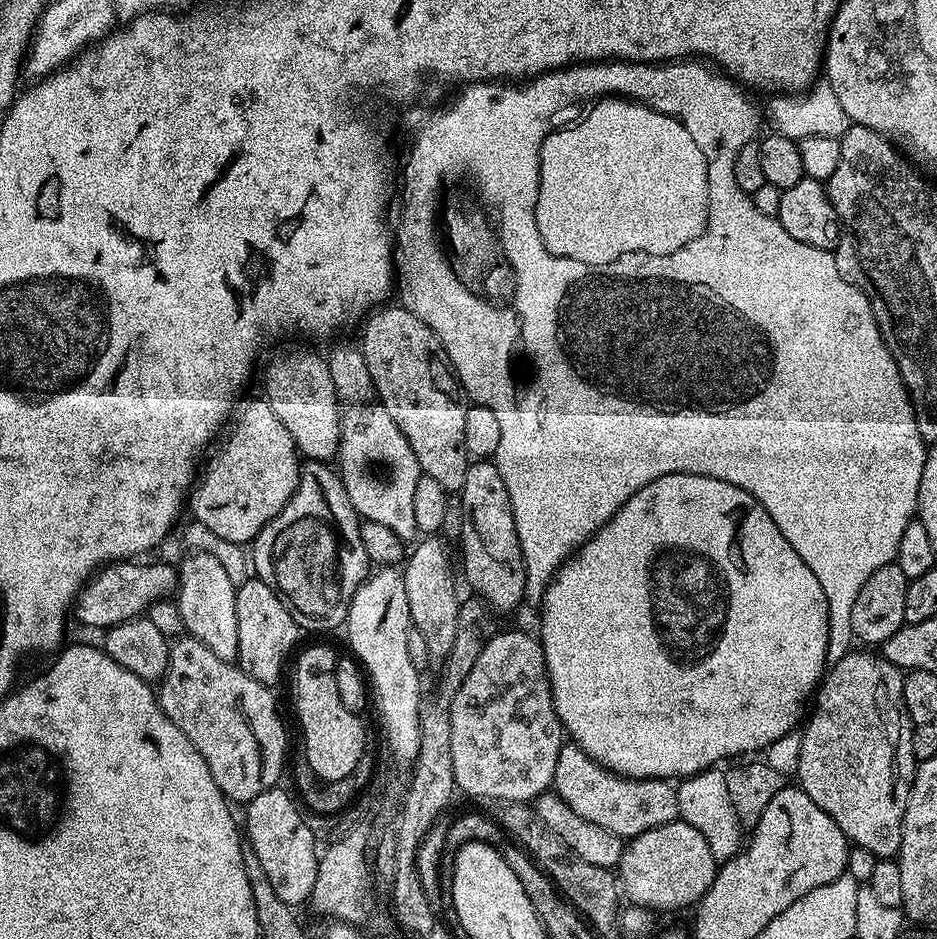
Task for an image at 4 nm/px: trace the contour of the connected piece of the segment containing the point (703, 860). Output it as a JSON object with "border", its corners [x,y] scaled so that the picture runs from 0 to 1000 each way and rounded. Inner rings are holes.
{"border":[[[725,871],[714,878],[702,880],[698,884],[689,884],[685,888],[673,891],[667,898],[666,908],[660,921],[660,946],[663,951],[671,954],[676,964],[699,969],[699,967],[730,967],[746,963],[747,957],[758,948],[764,934],[766,918],[762,909],[758,909],[758,899],[741,880]]]}

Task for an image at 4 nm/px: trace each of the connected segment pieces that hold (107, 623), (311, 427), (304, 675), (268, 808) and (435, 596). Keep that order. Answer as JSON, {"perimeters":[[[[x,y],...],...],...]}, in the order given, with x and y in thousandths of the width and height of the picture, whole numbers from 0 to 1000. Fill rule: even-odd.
{"perimeters":[[[[121,599],[106,606],[81,636],[79,656],[94,669],[114,671],[155,655],[158,646],[189,629],[190,609],[185,602],[149,600],[154,599]]],[[[312,371],[308,375],[297,376],[282,392],[282,417],[286,431],[292,441],[297,441],[297,449],[309,458],[309,466],[314,466],[316,480],[321,487],[347,492],[360,489],[365,430],[345,378],[340,379],[329,371]]],[[[333,686],[330,690],[321,689],[315,700],[316,712],[312,716],[312,741],[316,744],[316,763],[320,766],[320,780],[324,783],[322,796],[327,799],[327,807],[335,823],[345,830],[360,831],[369,829],[374,820],[382,816],[382,809],[391,801],[388,794],[388,771],[379,763],[380,758],[366,751],[366,745],[361,741],[361,732],[358,726],[358,711],[361,694],[350,686]]],[[[296,837],[266,852],[259,862],[258,882],[264,898],[271,909],[275,909],[275,918],[280,918],[280,927],[284,927],[284,935],[288,935],[288,944],[292,944],[292,952],[297,952],[297,956],[306,963],[328,964],[333,956],[342,921],[337,890],[324,874],[326,866],[318,859],[313,845],[302,843],[301,840]]],[[[465,569],[445,574],[444,585],[434,589],[433,600],[429,605],[440,669],[450,675],[457,699],[462,704],[465,702],[465,705],[472,705],[485,689],[485,675],[489,675],[489,654],[493,642],[492,636],[487,636],[487,613],[482,610],[478,584],[473,578],[478,580]]]]}

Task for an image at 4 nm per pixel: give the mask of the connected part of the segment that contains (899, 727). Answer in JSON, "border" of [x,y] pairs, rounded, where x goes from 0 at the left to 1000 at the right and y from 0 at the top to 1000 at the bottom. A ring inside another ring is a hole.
{"border":[[[910,692],[904,694],[893,707],[887,708],[880,715],[870,738],[869,749],[866,751],[867,764],[857,772],[858,781],[854,784],[854,810],[850,814],[850,826],[852,837],[860,846],[864,846],[864,850],[869,854],[869,858],[873,858],[882,867],[886,867],[886,871],[890,871],[890,875],[899,884],[899,888],[912,902],[920,905],[928,905],[928,909],[933,909],[937,914],[956,914],[961,909],[961,898],[963,897],[963,875],[967,867],[967,854],[971,850],[971,841],[973,834],[978,827],[978,816],[980,810],[972,799],[972,775],[973,770],[969,765],[968,754],[964,745],[964,726],[966,717],[962,712],[956,711],[945,703],[942,698],[935,696],[930,699],[930,693]]]}

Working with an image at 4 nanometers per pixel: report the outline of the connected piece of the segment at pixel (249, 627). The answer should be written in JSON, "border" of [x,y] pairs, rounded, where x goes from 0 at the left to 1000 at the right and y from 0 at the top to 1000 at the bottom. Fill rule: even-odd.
{"border":[[[266,616],[252,627],[252,653],[254,654],[254,709],[276,728],[295,731],[303,716],[303,702],[313,698],[317,689],[318,670],[314,658],[301,645],[297,633],[284,624],[284,620]]]}

